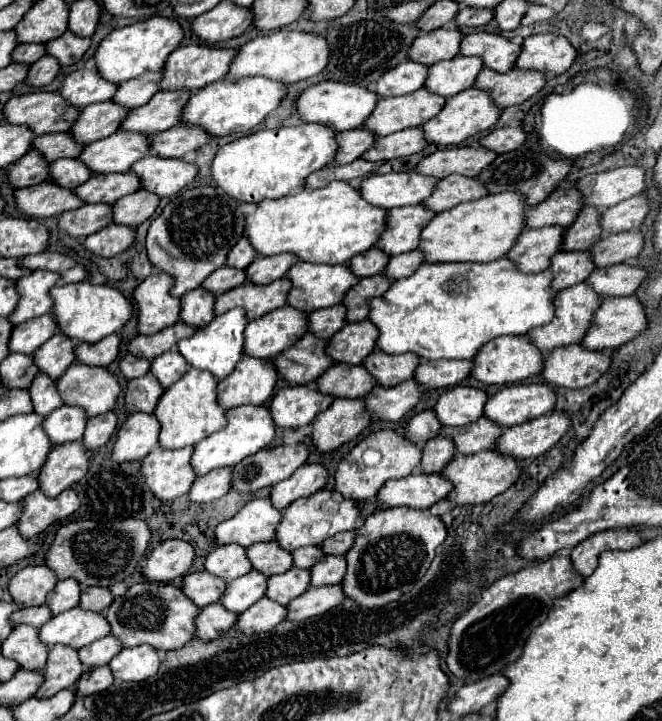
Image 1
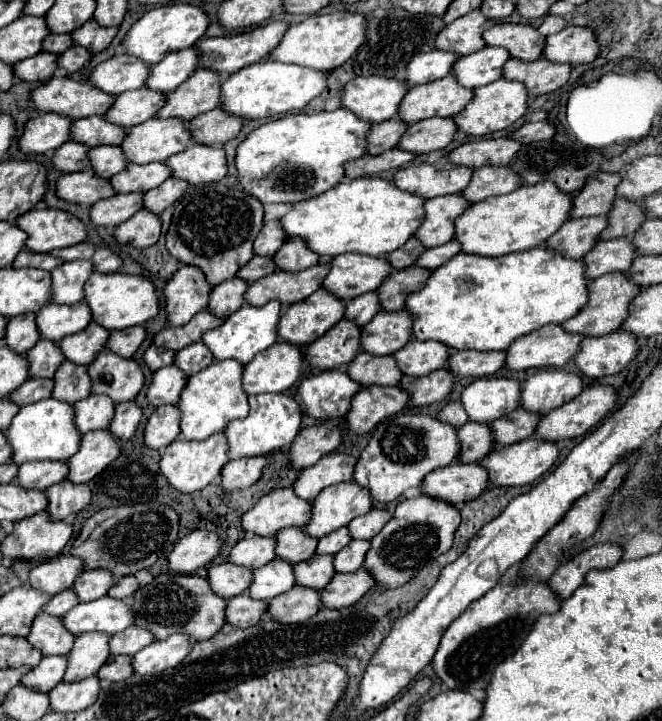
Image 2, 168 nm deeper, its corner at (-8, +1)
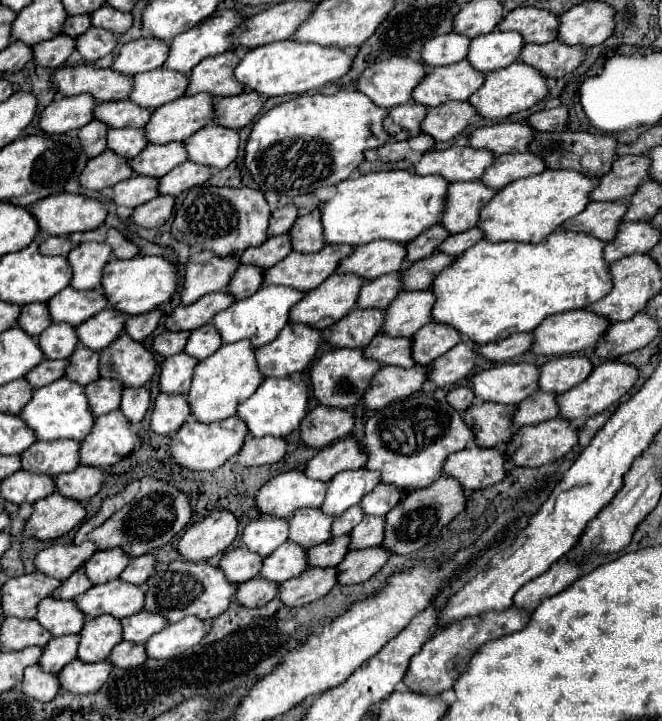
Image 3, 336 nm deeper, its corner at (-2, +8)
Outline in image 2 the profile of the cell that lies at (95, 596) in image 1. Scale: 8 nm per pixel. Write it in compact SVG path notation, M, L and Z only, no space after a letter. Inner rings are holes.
M130 575L130 577L120 577L120 579L116 581L116 585L108 591L108 595L110 595L110 597L116 597L116 599L126 599L126 597L134 595L134 593L138 591L138 587L140 587L140 583L138 583L138 579L136 579L134 575Z

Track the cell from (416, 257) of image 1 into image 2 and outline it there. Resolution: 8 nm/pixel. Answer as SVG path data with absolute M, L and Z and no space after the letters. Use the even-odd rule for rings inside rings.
M450 241L446 245L440 247L432 247L428 251L422 253L422 257L418 257L416 265L422 265L426 269L438 269L440 265L444 265L446 261L450 261L454 255L458 255L462 251L462 245L458 245L458 241Z

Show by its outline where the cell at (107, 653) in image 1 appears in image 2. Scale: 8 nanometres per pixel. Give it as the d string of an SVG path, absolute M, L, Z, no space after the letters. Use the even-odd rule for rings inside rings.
M136 625L112 635L110 639L110 649L112 655L134 655L146 645L150 645L156 637L148 629L138 629Z

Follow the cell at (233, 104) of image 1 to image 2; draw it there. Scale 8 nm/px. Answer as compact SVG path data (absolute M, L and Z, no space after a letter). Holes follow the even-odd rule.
M260 61L248 65L222 83L222 109L244 119L262 119L262 117L276 117L280 113L300 111L312 99L316 99L328 81L326 71L306 69L302 65L290 65L280 61Z

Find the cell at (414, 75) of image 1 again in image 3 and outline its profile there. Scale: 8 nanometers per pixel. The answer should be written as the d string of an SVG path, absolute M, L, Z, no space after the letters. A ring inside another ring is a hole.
M444 34L440 38L430 38L420 50L420 62L424 66L446 66L460 62L468 52L470 40L460 34Z

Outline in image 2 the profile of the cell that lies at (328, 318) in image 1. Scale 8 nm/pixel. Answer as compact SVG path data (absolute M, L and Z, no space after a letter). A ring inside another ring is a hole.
M374 291L366 295L358 295L356 299L346 303L346 319L354 321L356 325L364 327L372 321L372 317L378 313L378 297L374 297Z

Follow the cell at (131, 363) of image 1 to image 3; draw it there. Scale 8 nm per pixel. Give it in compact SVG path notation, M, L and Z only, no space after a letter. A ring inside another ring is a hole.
M162 332L152 340L152 350L156 354L160 354L162 358L174 356L178 352L182 352L186 338L190 332Z

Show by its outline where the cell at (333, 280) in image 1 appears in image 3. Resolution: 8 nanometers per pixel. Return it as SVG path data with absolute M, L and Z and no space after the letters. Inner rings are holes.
M370 242L356 246L354 252L338 264L338 272L356 274L362 280L374 280L378 276L402 270L404 246L398 242Z

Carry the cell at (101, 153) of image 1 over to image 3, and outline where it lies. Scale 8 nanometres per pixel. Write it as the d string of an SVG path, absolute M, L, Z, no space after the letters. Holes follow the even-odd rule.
M208 94L182 96L152 112L144 136L148 144L184 142L208 124L212 124L212 98Z

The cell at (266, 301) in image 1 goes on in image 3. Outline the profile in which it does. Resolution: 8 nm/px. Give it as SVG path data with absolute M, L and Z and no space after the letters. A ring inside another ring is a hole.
M324 246L316 254L298 254L290 252L282 262L264 272L262 286L282 284L300 292L308 292L320 286L330 274L336 272L336 266L346 258L354 248L352 246Z

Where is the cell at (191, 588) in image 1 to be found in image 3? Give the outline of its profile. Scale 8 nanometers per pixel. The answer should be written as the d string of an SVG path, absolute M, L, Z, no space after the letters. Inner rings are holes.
M234 548L222 556L218 568L232 584L242 584L258 576L260 562L262 562L262 556L252 554L248 548Z

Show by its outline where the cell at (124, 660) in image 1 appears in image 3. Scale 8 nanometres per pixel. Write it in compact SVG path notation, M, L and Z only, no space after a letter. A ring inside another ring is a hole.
M188 616L176 624L168 624L160 634L148 638L144 648L148 658L154 660L174 658L186 652L188 648L196 646L204 638L204 632L206 632L206 624L198 618Z

